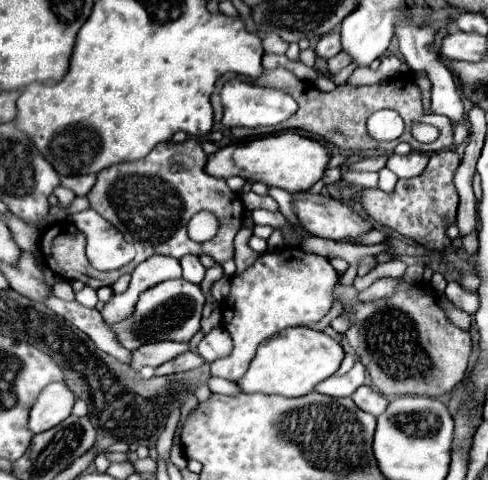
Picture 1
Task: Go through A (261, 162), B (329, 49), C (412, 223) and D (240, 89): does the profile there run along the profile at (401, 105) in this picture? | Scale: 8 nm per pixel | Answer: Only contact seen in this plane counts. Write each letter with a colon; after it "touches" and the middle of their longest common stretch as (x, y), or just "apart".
A: touches (317, 139)
B: apart
C: touches (440, 150)
D: touches (286, 93)

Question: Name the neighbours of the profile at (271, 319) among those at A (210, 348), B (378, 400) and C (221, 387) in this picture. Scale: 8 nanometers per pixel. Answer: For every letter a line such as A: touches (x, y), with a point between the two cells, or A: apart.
A: touches (231, 344)
B: apart
C: touches (223, 378)

